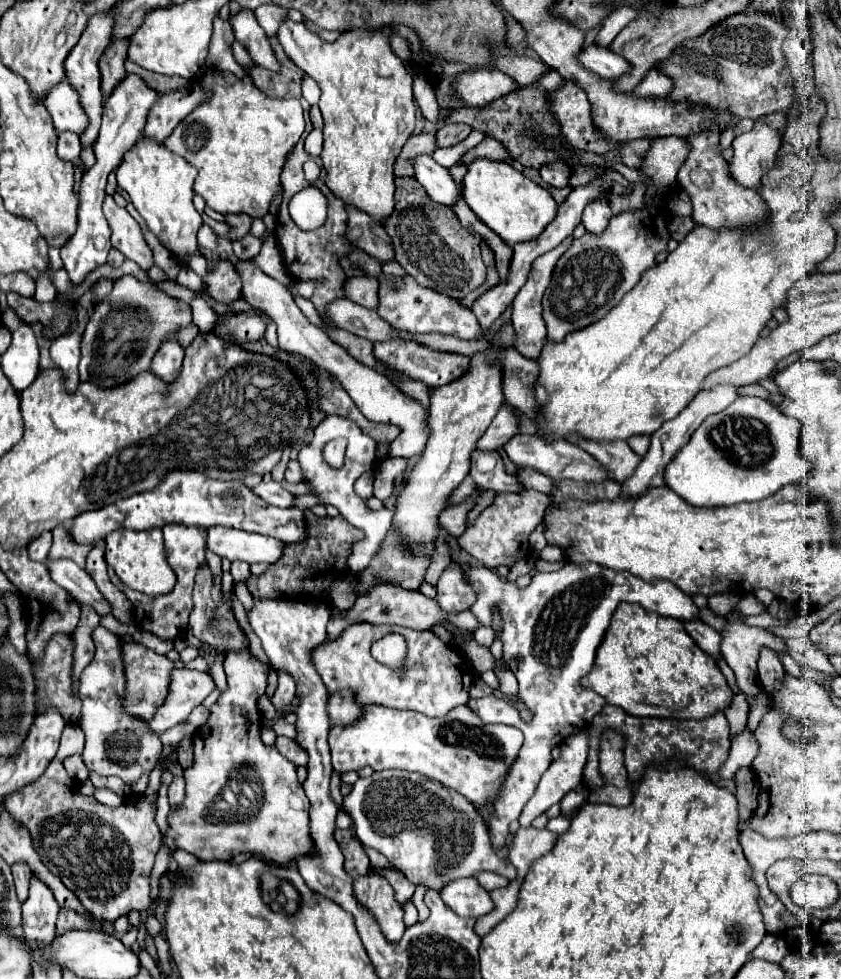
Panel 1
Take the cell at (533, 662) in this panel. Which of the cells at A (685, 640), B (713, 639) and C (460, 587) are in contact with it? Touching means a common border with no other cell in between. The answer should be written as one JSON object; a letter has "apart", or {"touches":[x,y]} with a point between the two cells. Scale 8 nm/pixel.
{"A":{"touches":[606,633]},"B":{"touches":[689,620]},"C":{"touches":[471,585]}}

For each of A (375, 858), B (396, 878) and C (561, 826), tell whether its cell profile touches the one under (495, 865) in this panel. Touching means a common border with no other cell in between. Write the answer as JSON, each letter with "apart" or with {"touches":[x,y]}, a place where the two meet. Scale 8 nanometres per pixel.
{"A":{"touches":[379,852]},"B":{"touches":[404,876]},"C":"apart"}

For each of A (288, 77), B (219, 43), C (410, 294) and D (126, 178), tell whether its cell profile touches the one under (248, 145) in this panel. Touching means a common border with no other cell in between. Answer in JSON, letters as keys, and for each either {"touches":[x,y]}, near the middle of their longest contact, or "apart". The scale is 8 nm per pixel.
{"A":{"touches":[281,98]},"B":{"touches":[227,71]},"C":"apart","D":{"touches":[186,161]}}

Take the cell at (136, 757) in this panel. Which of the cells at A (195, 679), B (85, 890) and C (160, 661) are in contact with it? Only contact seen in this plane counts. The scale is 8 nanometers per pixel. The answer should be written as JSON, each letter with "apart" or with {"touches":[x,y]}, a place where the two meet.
{"A":{"touches":[150,729]},"B":{"touches":[84,738]},"C":{"touches":[125,687]}}

